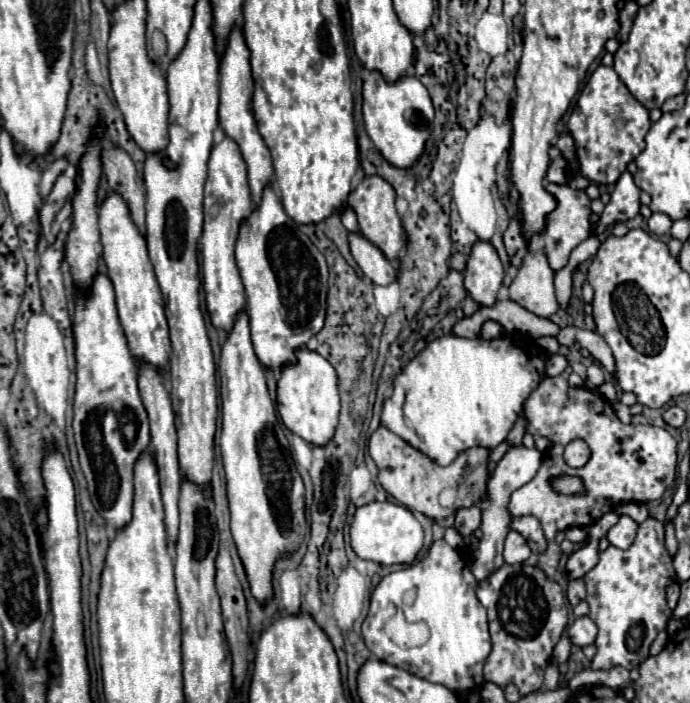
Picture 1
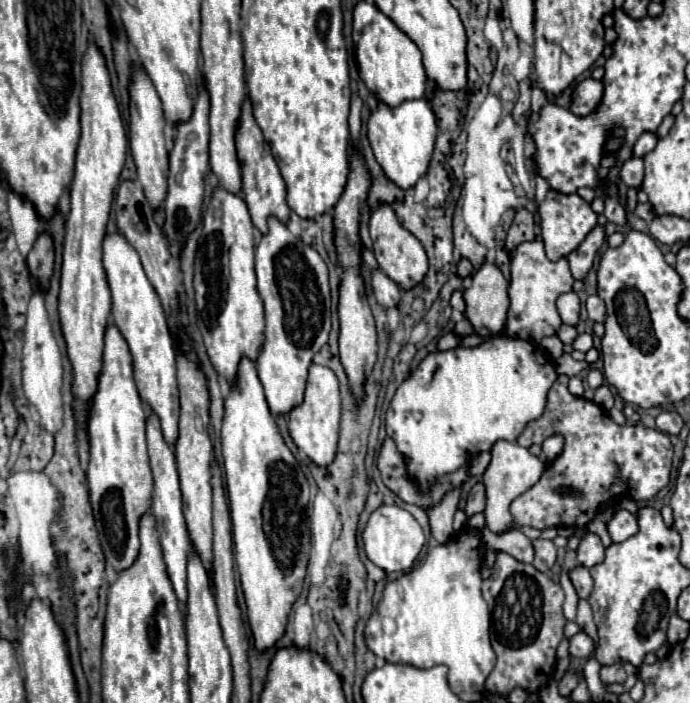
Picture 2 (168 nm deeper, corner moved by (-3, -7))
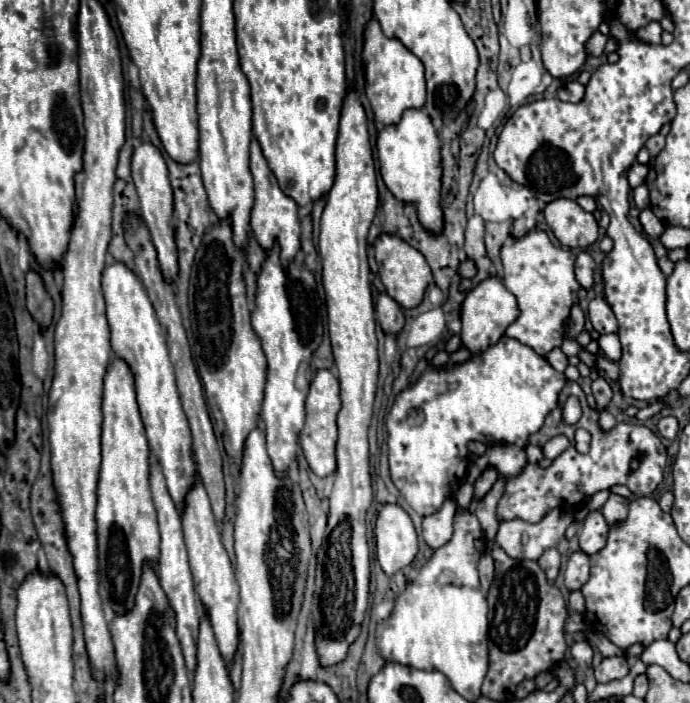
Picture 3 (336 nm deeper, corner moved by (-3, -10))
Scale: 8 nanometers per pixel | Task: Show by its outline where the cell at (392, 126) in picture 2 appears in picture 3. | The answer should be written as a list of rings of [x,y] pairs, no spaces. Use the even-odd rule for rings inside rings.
[[[405,110],[403,118],[393,124],[393,126],[385,126],[379,136],[377,136],[377,156],[379,156],[379,172],[381,178],[387,186],[387,190],[399,200],[399,202],[407,202],[415,206],[415,212],[419,216],[419,224],[423,224],[423,228],[427,228],[431,234],[439,236],[439,232],[443,230],[443,210],[441,210],[441,176],[443,176],[443,168],[441,168],[441,144],[439,144],[439,136],[431,124],[431,118],[423,112],[423,110]]]

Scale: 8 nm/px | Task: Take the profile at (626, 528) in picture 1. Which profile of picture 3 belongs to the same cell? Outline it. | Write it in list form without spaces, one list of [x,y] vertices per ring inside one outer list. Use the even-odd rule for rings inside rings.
[[[611,494],[611,496],[607,498],[607,504],[603,504],[601,510],[603,510],[605,520],[613,526],[613,524],[617,524],[617,522],[621,522],[621,520],[627,518],[629,500],[623,498],[623,496],[619,496],[619,494]]]

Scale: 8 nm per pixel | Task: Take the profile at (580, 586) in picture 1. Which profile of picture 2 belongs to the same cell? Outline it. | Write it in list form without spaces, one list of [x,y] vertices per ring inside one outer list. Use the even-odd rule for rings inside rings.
[[[577,567],[577,569],[569,571],[569,577],[571,577],[571,583],[573,583],[577,595],[581,599],[587,599],[591,595],[591,589],[593,589],[593,579],[589,575],[589,569],[587,567]]]

